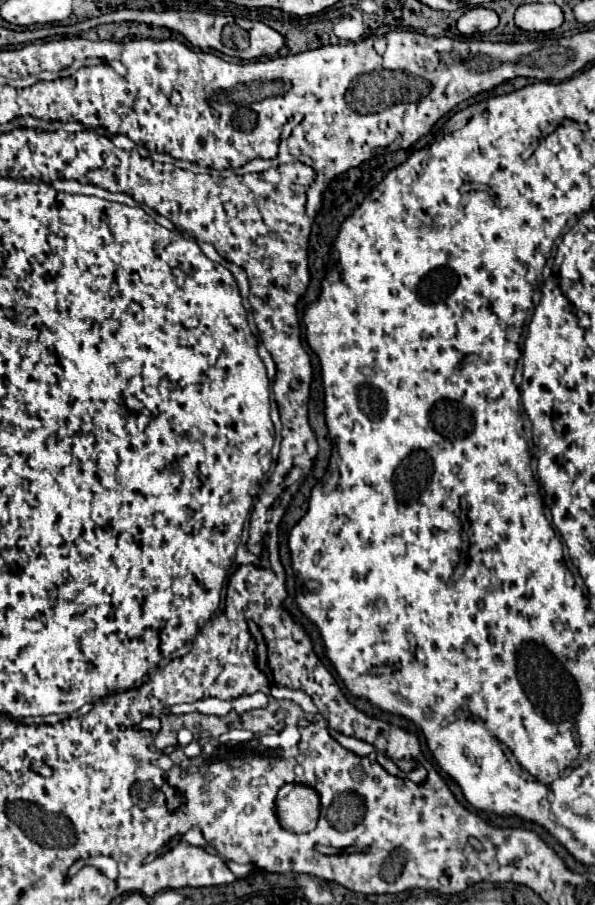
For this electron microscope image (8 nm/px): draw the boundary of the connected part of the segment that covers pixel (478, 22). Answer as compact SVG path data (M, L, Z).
M474 7L470 11L466 11L458 21L456 21L456 29L462 35L472 35L472 33L486 33L492 31L498 25L498 15L490 9L484 7Z

